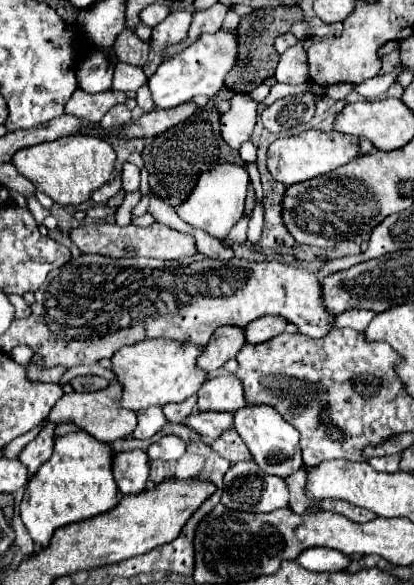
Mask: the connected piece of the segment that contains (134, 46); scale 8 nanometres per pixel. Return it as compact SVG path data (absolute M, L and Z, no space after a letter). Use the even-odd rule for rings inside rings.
M123 31L123 33L119 35L119 39L117 39L117 43L113 45L113 51L117 53L117 57L119 57L119 41L129 41L129 43L125 43L123 49L121 49L121 61L123 61L123 63L131 63L131 65L143 67L145 61L147 61L149 47L147 47L135 33Z

